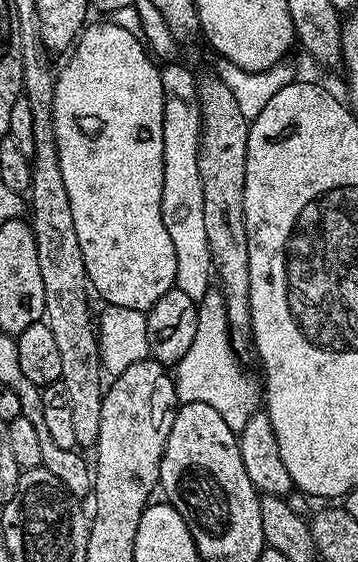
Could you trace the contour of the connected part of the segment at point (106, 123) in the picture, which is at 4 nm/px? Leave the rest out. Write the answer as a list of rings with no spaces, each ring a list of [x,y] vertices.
[[[96,23],[85,26],[80,32],[70,54],[68,64],[59,68],[54,85],[54,135],[58,145],[58,165],[62,168],[62,178],[66,184],[66,197],[70,197],[70,214],[74,217],[74,230],[78,233],[78,245],[82,245],[82,261],[86,261],[86,273],[91,290],[96,291],[110,307],[138,309],[147,312],[162,297],[162,293],[176,287],[178,261],[174,255],[174,241],[166,233],[166,221],[162,221],[162,117],[164,116],[164,90],[157,60],[142,42],[135,30],[123,27],[120,23]]]

